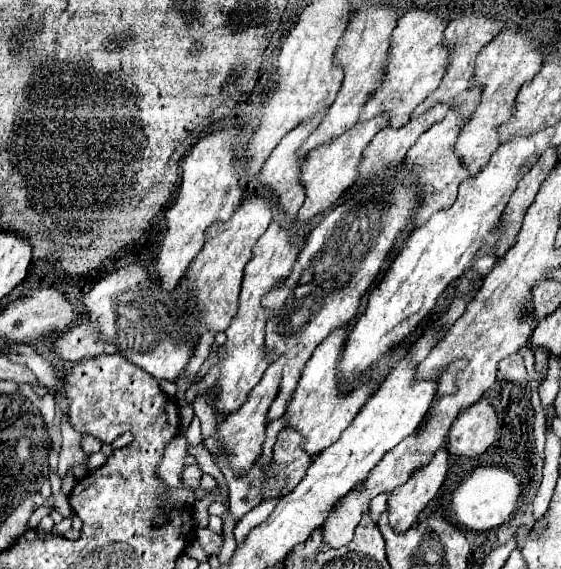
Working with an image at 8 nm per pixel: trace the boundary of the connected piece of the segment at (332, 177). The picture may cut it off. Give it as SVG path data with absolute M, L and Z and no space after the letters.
M376 116L374 120L358 122L356 126L346 130L342 136L334 138L330 144L310 152L310 156L304 160L304 170L300 170L300 184L306 190L306 200L304 200L304 204L296 216L300 226L308 226L314 220L314 216L318 216L326 208L330 208L342 196L342 192L352 186L356 172L358 172L358 166L360 166L360 160L362 160L364 148L374 138L374 134L386 126L386 122L388 122L386 116L384 118Z

